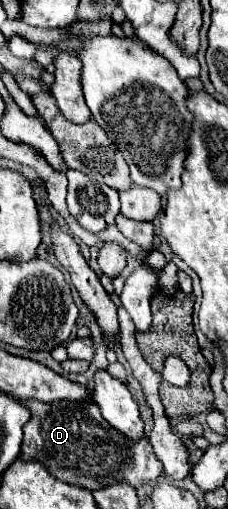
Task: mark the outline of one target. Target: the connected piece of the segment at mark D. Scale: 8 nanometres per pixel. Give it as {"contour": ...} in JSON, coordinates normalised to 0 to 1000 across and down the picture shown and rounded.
{"contour":[[[101,788],[101,796],[127,804],[136,823],[101,843],[110,859],[83,898],[101,906],[171,906],[232,937],[285,949],[390,965],[425,965],[496,949],[618,957],[645,945],[689,945],[724,929],[654,862],[636,855],[610,866],[539,859],[539,851],[469,835],[408,788]]]}

